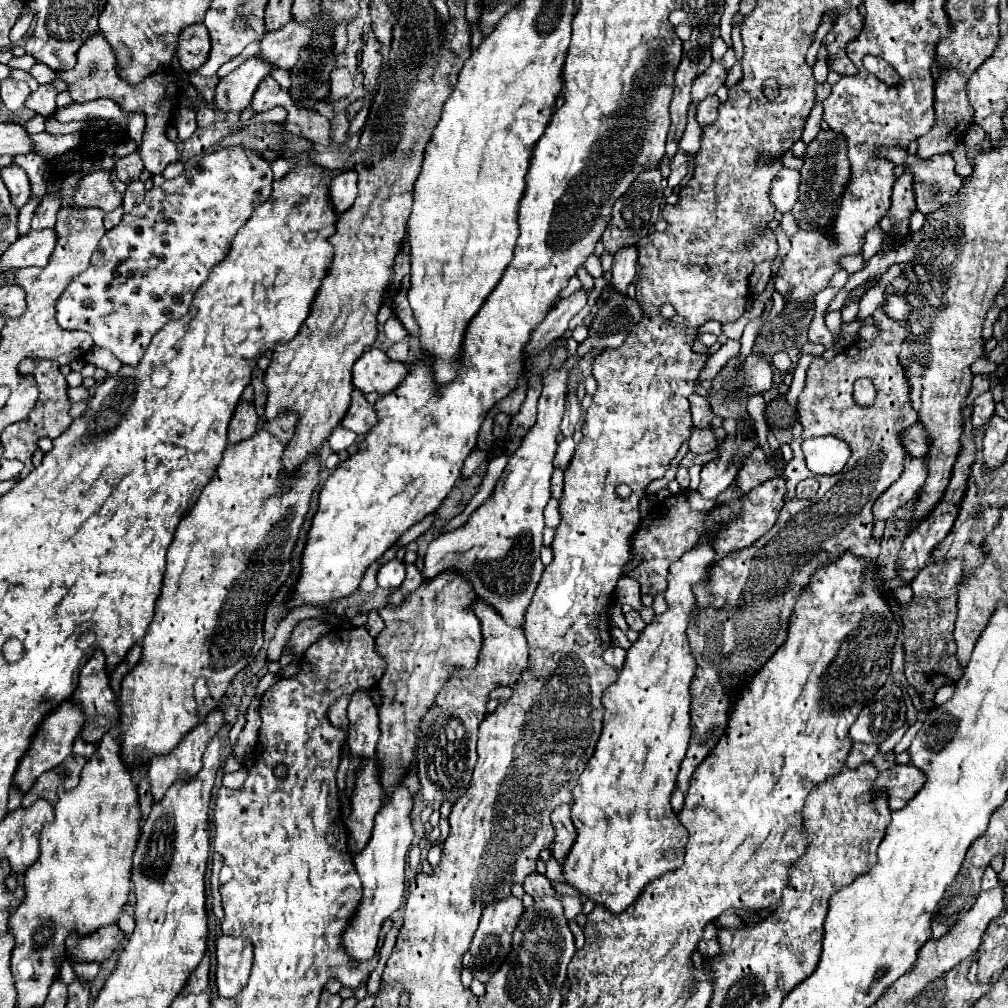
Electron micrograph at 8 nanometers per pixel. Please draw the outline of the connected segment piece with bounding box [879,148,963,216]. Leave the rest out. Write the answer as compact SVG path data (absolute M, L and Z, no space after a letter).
M879 148L879 156L883 156L885 160L891 160L895 165L902 164L911 170L915 202L919 212L923 212L925 216L941 208L943 204L947 204L949 198L955 196L955 192L963 186L963 178L955 174L955 162L949 153L931 156L931 158L919 158L917 154L909 154L905 148Z

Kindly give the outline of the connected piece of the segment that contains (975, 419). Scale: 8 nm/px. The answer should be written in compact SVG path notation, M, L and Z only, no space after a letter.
M990 391L981 394L975 398L975 406L973 406L973 416L971 422L975 428L985 426L991 420L991 416L995 414L995 400Z

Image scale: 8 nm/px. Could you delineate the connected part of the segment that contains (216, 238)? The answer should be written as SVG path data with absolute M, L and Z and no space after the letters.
M229 146L215 150L197 166L183 170L181 176L149 190L145 200L101 238L89 268L75 276L59 296L55 314L59 326L89 332L95 346L111 350L123 364L137 366L151 338L171 318L187 314L195 292L207 280L209 270L227 256L237 230L251 218L255 204L271 194L271 184L273 170L261 152L247 146Z

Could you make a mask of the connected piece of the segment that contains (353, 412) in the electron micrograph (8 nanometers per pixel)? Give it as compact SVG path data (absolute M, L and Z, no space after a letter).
M353 390L351 406L349 406L347 416L343 418L341 426L345 426L347 430L353 430L353 432L365 436L375 424L377 424L377 414L375 414L373 404L369 404L369 402L363 398L363 392Z

